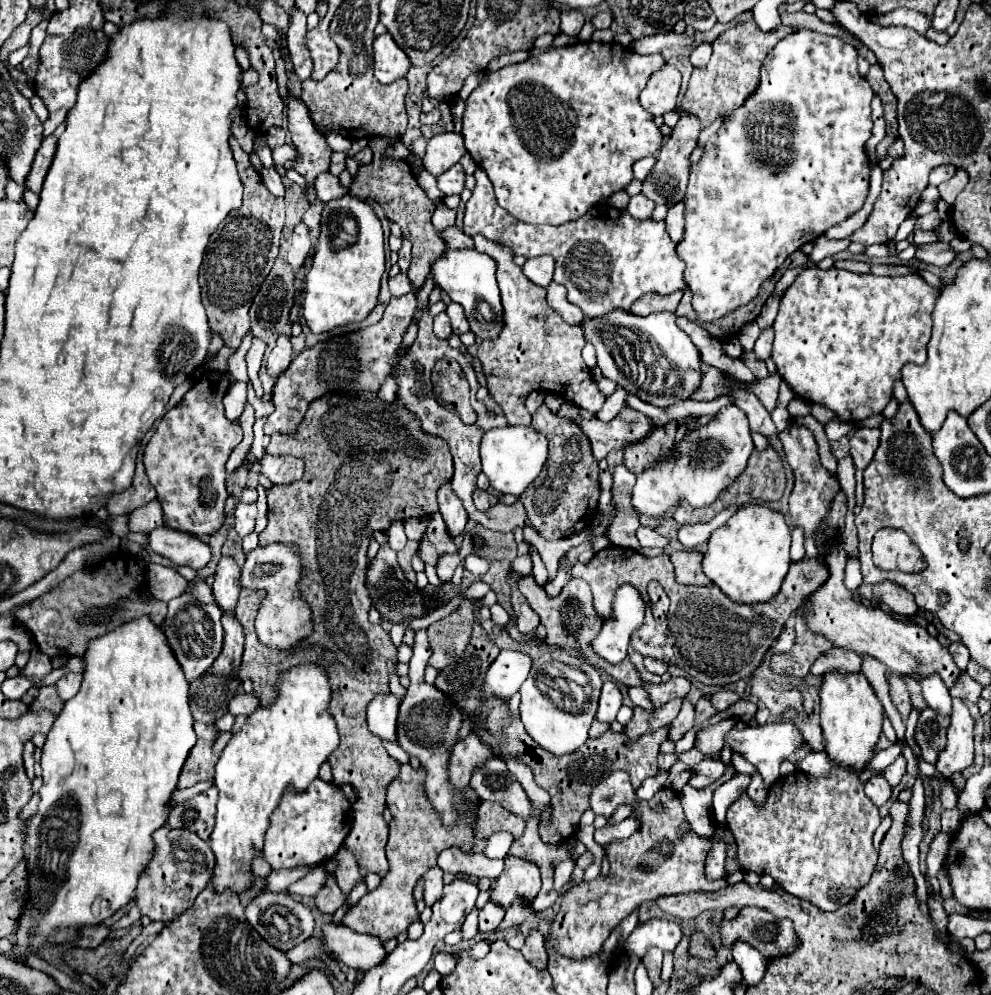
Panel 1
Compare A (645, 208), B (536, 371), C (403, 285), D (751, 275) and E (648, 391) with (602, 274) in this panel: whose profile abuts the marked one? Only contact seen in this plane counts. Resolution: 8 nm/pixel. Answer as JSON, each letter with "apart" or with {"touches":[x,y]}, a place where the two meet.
{"A":{"touches":[635,217]},"B":{"touches":[495,242]},"C":"apart","D":{"touches":[683,263]},"E":{"touches":[608,313]}}

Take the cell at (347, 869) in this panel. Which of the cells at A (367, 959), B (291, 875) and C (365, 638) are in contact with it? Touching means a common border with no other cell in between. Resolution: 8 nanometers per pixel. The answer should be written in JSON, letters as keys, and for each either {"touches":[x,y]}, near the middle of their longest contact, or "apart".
{"A":"apart","B":"apart","C":{"touches":[355,859]}}

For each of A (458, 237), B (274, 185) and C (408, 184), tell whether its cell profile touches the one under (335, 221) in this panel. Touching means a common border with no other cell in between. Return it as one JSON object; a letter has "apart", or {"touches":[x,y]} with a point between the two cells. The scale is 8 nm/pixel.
{"A":"apart","B":"apart","C":{"touches":[358,197]}}

